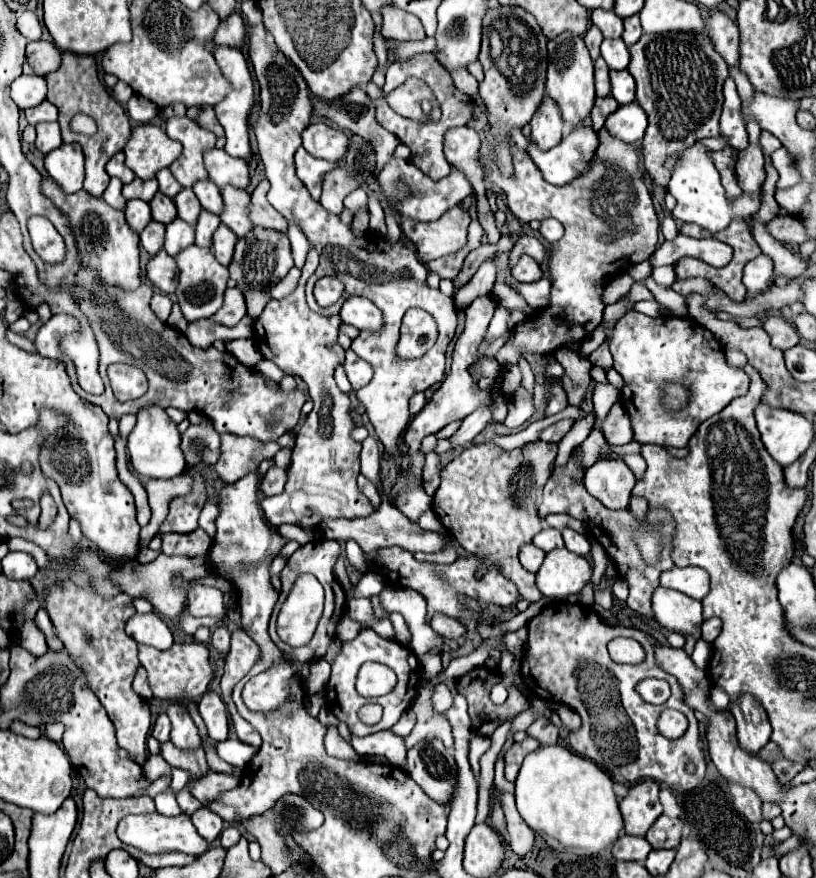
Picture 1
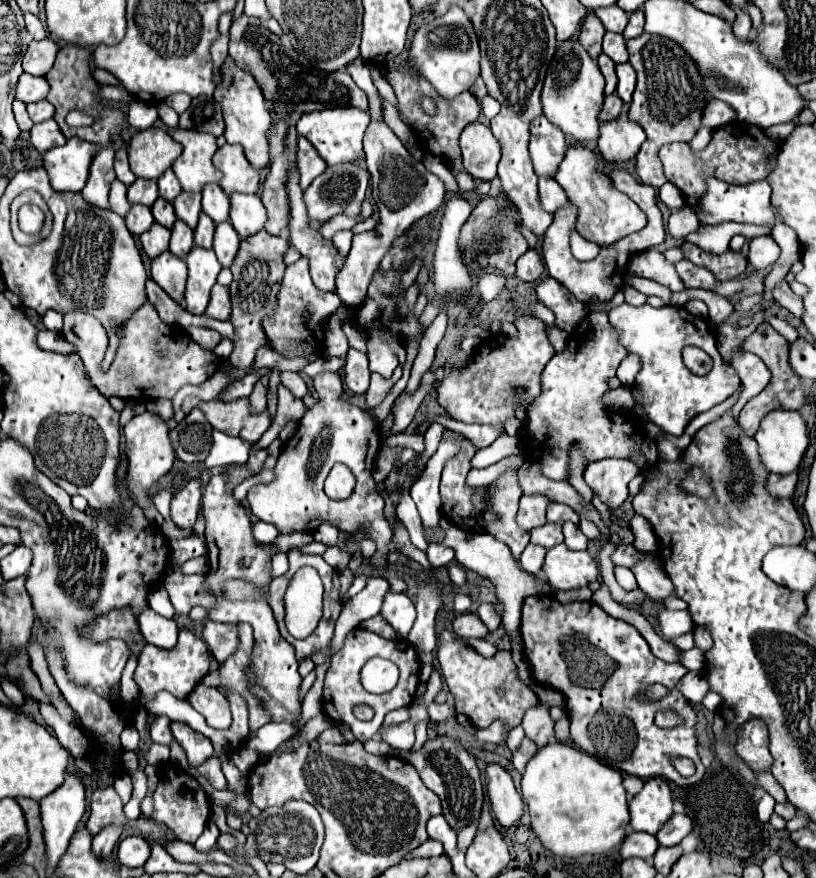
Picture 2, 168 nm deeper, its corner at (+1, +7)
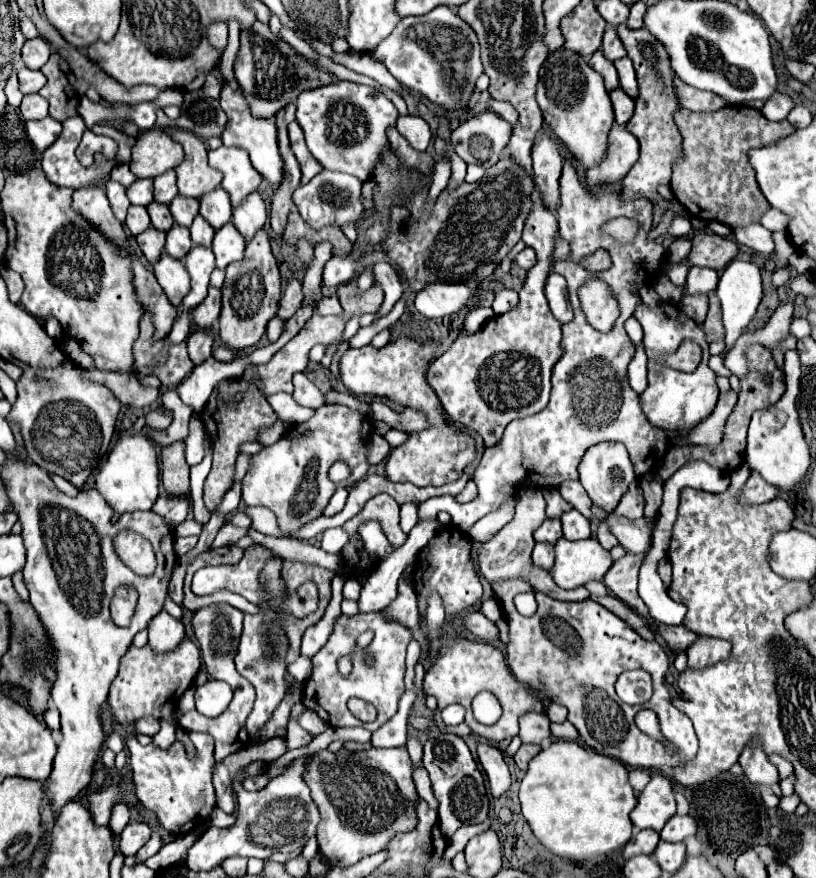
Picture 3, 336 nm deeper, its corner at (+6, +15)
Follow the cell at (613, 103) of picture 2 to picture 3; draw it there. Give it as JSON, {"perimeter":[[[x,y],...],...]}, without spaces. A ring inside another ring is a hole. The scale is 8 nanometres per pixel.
{"perimeter":[[[616,88],[610,92],[612,98],[612,106],[614,106],[614,116],[618,124],[626,124],[632,118],[634,112],[634,100],[628,98],[628,94],[624,94],[622,88]]]}

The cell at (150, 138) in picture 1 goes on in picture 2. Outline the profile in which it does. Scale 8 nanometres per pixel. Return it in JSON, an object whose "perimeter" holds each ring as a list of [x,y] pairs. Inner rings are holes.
{"perimeter":[[[163,128],[137,132],[129,144],[129,164],[137,178],[157,180],[173,166],[177,156],[181,156],[181,144],[177,144]]]}

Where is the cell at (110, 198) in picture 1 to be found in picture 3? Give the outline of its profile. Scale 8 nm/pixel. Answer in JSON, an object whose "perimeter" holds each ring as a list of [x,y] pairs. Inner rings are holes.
{"perimeter":[[[108,180],[106,182],[106,194],[108,194],[108,200],[110,200],[110,206],[116,214],[116,218],[120,222],[124,222],[126,218],[126,210],[130,206],[130,200],[126,198],[126,188],[122,184],[116,184],[114,180]]]}

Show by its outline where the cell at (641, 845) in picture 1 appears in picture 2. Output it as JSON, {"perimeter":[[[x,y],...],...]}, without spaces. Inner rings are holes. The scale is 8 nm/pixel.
{"perimeter":[[[631,832],[623,844],[621,844],[621,858],[645,858],[649,860],[659,848],[659,842],[655,836],[647,832]]]}

